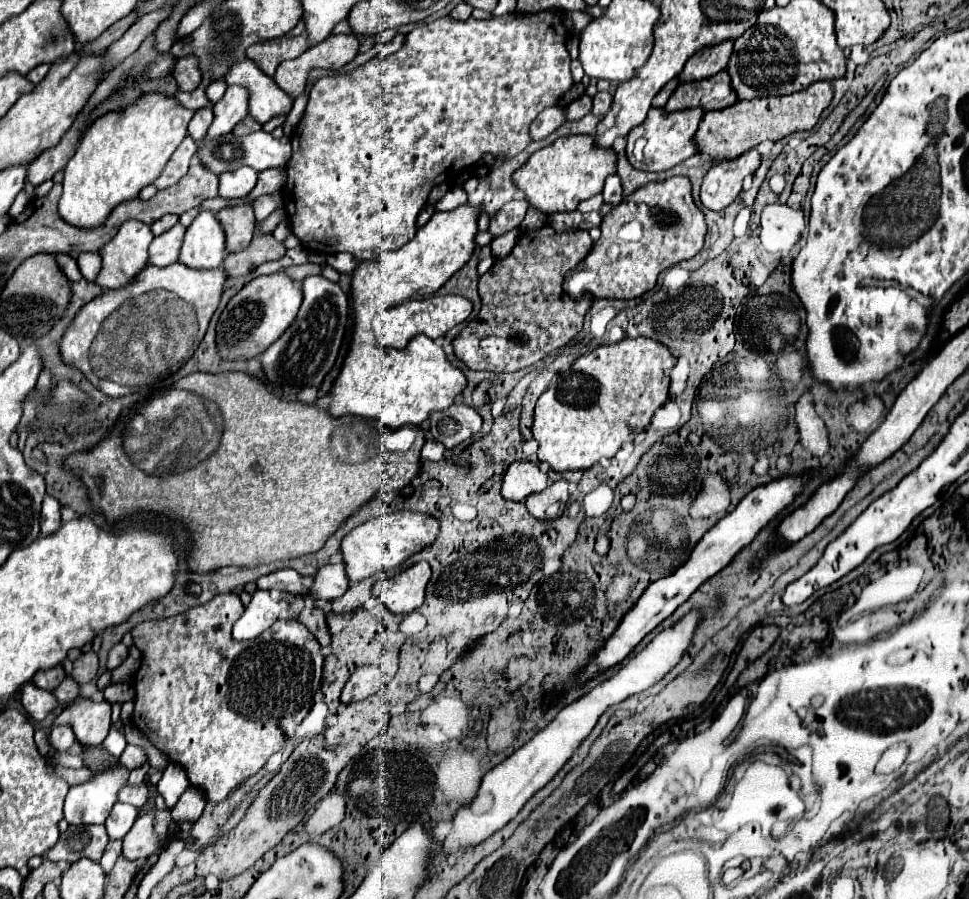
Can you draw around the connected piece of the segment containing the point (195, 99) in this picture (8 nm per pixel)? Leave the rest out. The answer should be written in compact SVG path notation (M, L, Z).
M209 70L205 76L203 76L202 81L200 83L200 87L196 89L196 91L192 91L192 93L182 93L182 91L178 91L176 93L176 101L182 105L182 107L188 107L188 109L202 109L202 107L206 107L206 105L210 105L210 101L208 101L208 97L206 97L206 87L212 83L211 79L211 70Z

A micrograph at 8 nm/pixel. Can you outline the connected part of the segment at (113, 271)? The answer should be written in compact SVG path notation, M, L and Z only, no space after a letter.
M126 221L124 225L120 225L116 237L112 237L102 249L102 269L100 275L96 277L96 283L104 289L122 289L126 285L130 285L132 281L136 281L138 273L148 265L148 247L152 243L154 235L148 225L142 225L140 221Z

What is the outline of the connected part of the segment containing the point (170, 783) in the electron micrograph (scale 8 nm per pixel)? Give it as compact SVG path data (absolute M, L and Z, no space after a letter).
M170 763L166 767L166 771L162 773L162 779L158 781L156 787L158 787L158 793L166 801L166 807L172 809L176 805L178 797L190 787L190 781L188 781L188 777L186 777L186 773L184 773L184 769L180 765Z

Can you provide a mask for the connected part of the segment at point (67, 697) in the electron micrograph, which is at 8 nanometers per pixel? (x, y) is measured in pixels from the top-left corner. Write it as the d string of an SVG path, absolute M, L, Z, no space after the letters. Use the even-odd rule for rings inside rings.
M66 677L56 689L54 689L54 697L62 703L62 701L72 701L78 697L78 683L74 683L72 677Z

